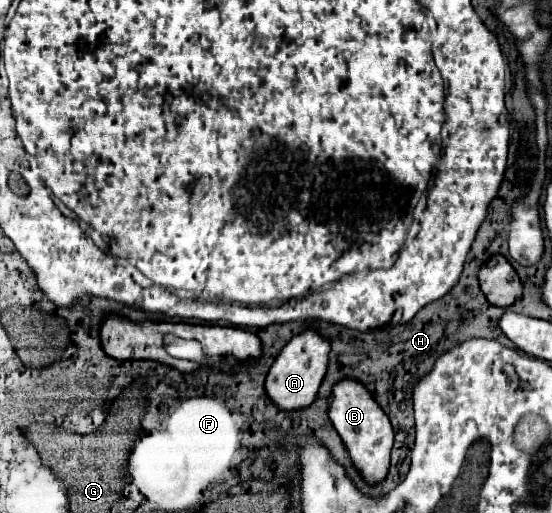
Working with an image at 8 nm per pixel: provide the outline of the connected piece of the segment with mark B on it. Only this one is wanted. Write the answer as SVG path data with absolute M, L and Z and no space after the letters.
M352 378L338 380L332 388L332 402L328 408L328 416L334 428L338 430L338 434L342 436L352 456L352 462L362 472L364 480L368 484L382 482L390 466L390 450L394 444L394 432L392 432L392 424L388 416L378 406L372 392L358 380L352 380Z

